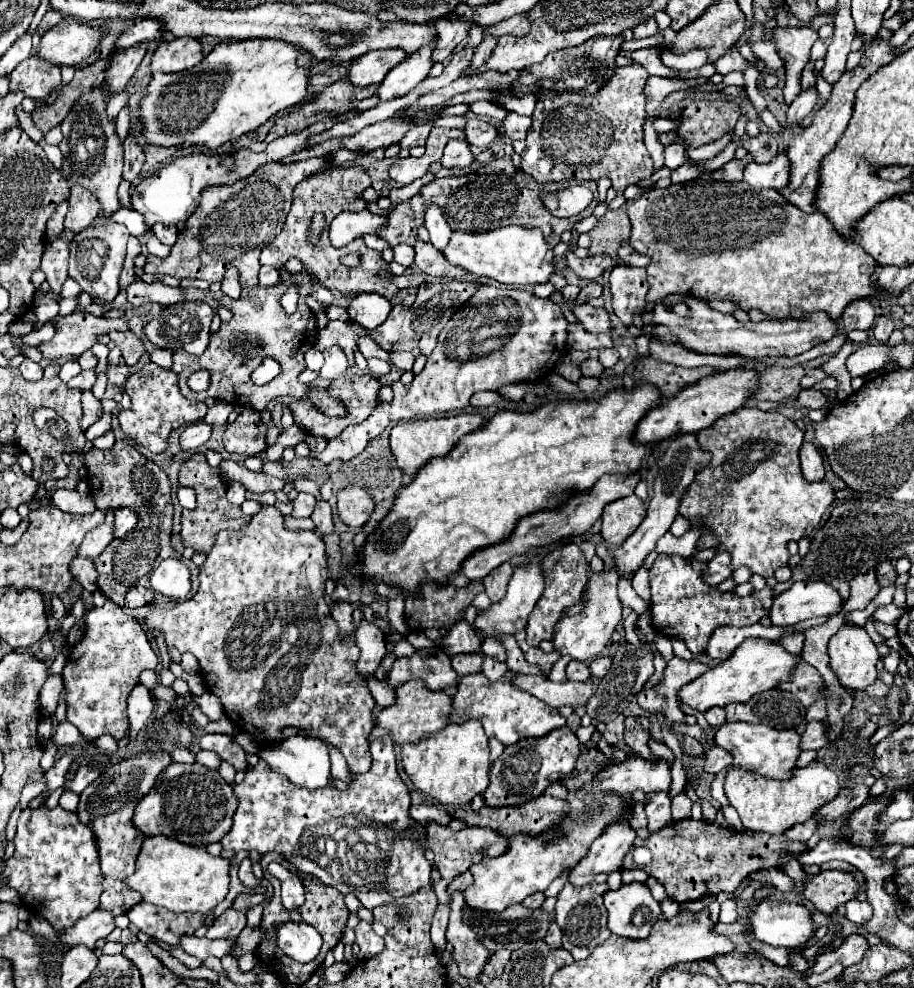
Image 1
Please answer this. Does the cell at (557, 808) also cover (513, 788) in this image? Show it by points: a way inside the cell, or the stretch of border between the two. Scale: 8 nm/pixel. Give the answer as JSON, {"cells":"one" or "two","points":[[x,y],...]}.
{"cells":"two","points":[[486,804],[490,805],[491,807],[520,806],[521,803],[532,802],[533,799],[536,799],[537,797],[540,797],[542,794],[545,793]]}

